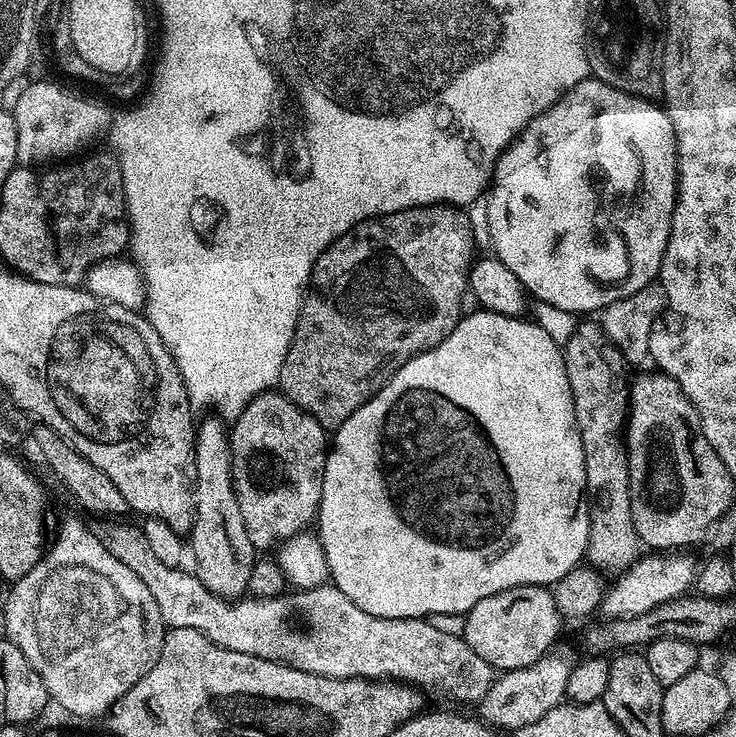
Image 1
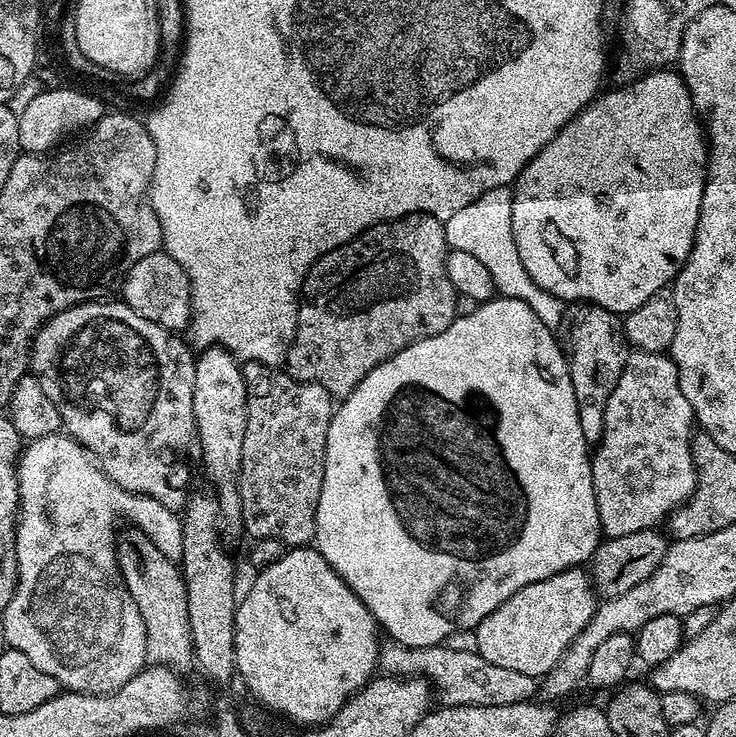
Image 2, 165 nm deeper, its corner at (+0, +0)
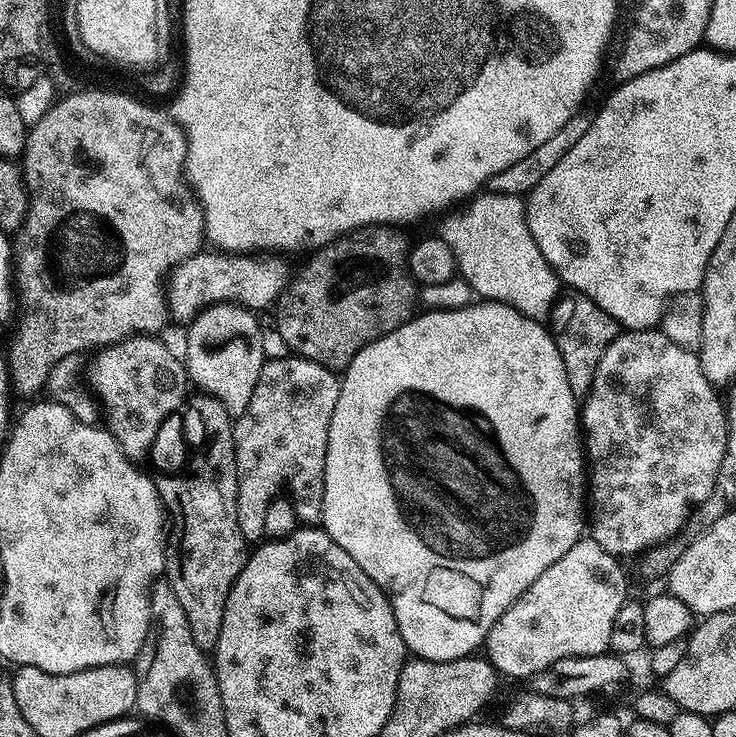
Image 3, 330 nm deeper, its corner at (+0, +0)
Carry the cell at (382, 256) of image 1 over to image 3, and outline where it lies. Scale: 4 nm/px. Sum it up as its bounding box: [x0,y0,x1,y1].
[274,224,418,370]

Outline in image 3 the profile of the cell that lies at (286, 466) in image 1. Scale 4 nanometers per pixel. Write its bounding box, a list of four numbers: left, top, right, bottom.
[234,355,340,542]

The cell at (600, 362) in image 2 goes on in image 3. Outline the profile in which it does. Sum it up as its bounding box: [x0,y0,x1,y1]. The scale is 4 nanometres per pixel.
[550,294,620,398]

